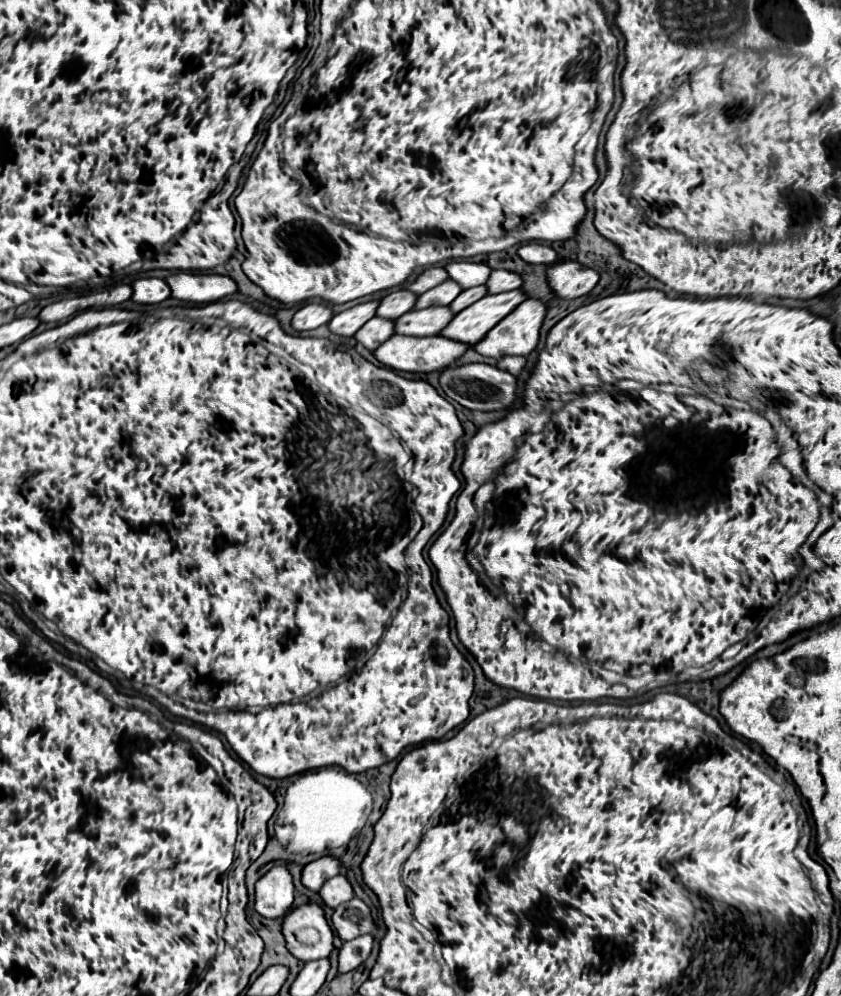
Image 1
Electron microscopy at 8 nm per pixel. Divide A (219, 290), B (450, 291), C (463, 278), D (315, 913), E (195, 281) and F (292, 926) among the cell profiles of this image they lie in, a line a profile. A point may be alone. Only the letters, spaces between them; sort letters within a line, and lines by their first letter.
A E
B
C
D F

